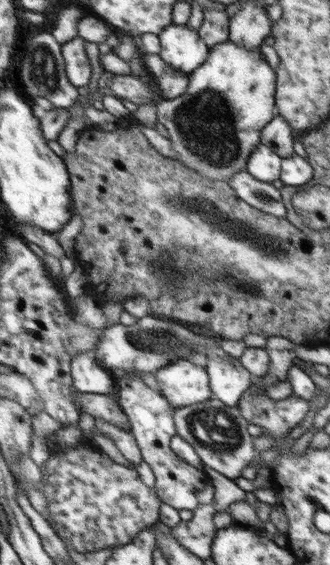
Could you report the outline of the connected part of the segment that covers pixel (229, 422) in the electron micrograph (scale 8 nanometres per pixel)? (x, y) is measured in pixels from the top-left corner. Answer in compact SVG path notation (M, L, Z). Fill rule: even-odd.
M212 397L206 402L179 407L172 410L172 414L176 435L190 444L204 466L230 479L237 479L242 475L242 470L255 459L257 453L252 444L253 438L247 432L249 424L238 408L227 406Z

